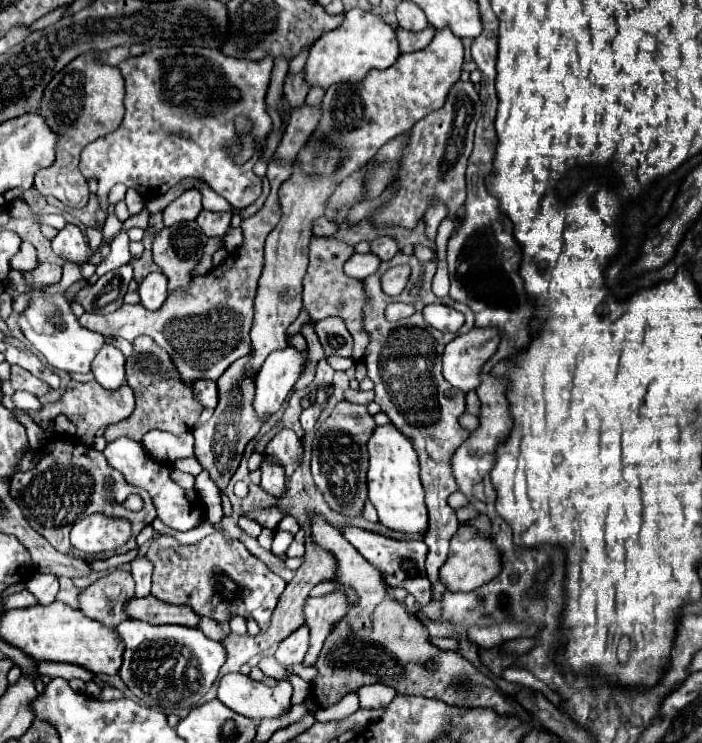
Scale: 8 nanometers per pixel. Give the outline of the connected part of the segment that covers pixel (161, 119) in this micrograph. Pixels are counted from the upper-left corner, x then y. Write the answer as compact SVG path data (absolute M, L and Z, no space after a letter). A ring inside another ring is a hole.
M194 46L150 48L148 52L140 56L120 62L118 70L126 82L124 120L116 132L88 144L80 158L80 172L88 180L98 182L96 196L98 196L100 211L96 213L97 218L105 218L108 214L108 190L114 184L126 184L128 188L134 188L136 192L140 192L140 188L156 190L158 194L158 190L172 188L184 178L198 178L206 182L214 192L224 196L236 210L250 206L262 192L262 180L252 172L252 166L256 164L260 156L260 150L250 162L246 162L244 166L236 166L232 154L226 150L226 144L232 144L232 148L238 150L234 118L242 114L254 122L252 136L256 138L256 142L260 146L266 144L266 136L272 128L272 120L266 114L264 96L270 82L272 62L274 62L272 54L264 56L258 62L252 62L252 60L238 60L232 56L224 56L212 48L194 48ZM182 132L186 132L190 138L188 140L182 138L180 136Z

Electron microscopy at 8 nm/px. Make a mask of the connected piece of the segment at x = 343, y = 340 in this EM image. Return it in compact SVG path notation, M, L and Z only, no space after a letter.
M324 318L316 322L318 340L326 352L326 356L350 356L352 354L352 336L340 318Z

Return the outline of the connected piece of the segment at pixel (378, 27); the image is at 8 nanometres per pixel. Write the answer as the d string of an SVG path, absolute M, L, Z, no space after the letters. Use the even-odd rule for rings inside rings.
M352 8L344 14L344 22L336 30L326 32L320 36L320 40L316 40L316 44L310 48L304 72L310 86L328 88L338 82L360 82L370 70L384 70L392 66L398 56L400 46L394 28L372 12Z

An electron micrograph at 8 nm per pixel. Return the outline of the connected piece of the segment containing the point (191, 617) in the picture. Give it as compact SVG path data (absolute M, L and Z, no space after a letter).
M154 596L130 600L128 614L148 624L178 624L178 626L188 626L188 628L198 628L200 624L200 616L192 608L164 604L162 600Z

